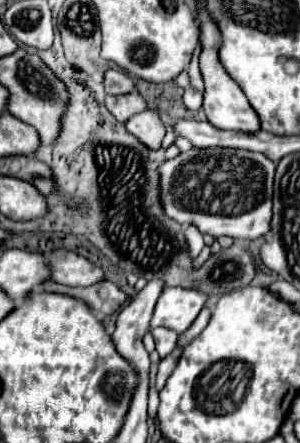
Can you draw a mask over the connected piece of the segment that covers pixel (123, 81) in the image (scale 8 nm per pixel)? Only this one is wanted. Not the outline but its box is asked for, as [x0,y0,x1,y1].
[104,70,136,96]

